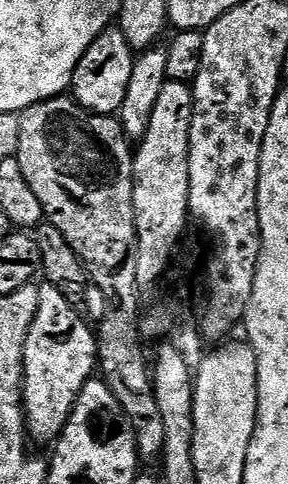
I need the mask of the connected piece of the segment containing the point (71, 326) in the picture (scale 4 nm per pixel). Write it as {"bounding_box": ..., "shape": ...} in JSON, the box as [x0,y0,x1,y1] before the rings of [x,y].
{"bounding_box":[24,285,97,444],"shape":[[[44,285],[38,293],[38,313],[24,346],[24,421],[33,440],[51,444],[59,439],[82,385],[97,370],[97,332],[72,308],[59,286]]]}

